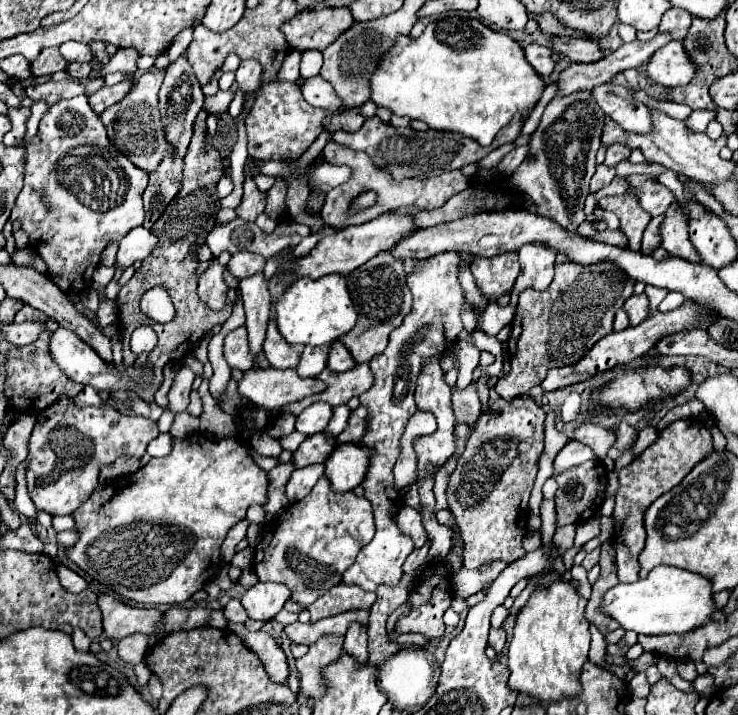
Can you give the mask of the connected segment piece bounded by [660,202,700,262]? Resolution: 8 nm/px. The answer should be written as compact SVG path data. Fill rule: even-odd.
M674 202L666 214L664 222L660 224L660 236L662 236L662 248L668 250L670 256L682 256L690 262L698 262L700 256L694 250L692 242L688 240L688 222L682 210L678 208L678 202Z

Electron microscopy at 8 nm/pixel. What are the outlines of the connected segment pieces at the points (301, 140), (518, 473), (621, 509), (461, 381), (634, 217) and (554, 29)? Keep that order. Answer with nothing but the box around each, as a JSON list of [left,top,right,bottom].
[[246,82,330,160],[446,388,546,570],[614,418,712,582],[454,343,480,390],[600,190,652,250],[530,14,584,36]]

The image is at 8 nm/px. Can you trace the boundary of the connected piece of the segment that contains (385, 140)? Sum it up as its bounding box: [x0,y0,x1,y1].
[332,116,522,180]

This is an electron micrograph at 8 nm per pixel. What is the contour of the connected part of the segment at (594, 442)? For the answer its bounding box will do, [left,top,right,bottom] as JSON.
[574,422,616,456]

